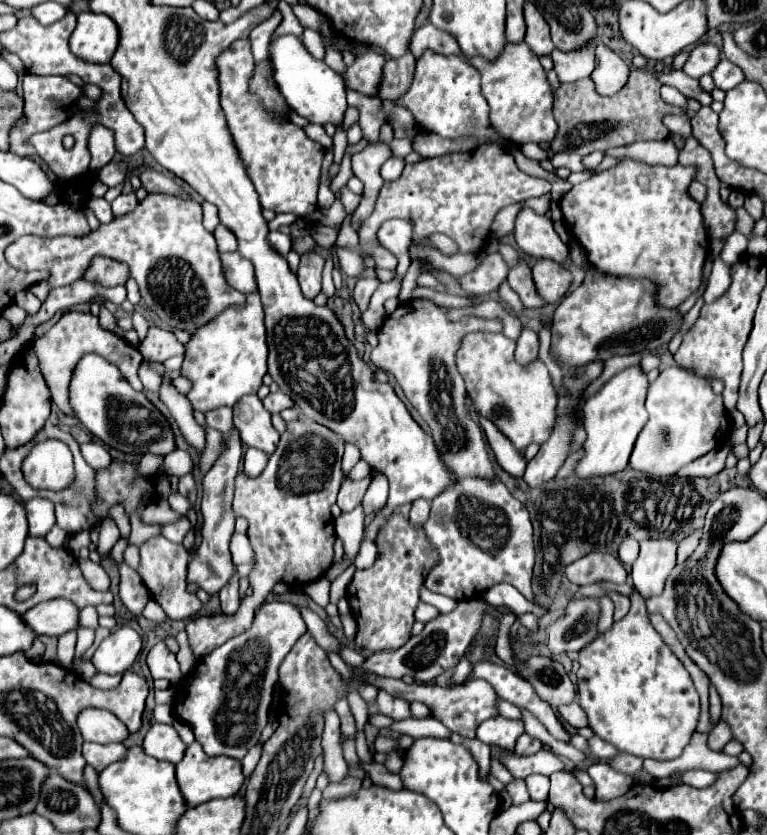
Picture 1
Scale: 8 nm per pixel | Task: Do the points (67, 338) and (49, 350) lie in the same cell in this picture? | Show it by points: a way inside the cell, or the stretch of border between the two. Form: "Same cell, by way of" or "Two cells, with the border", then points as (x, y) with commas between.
Same cell, by way of (63, 353)

